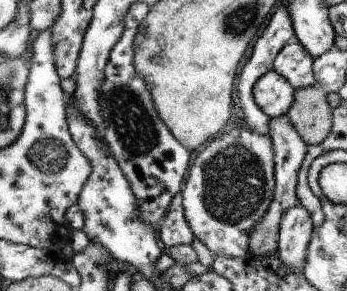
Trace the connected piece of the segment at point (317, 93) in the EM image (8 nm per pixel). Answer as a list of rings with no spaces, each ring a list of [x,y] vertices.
[[[321,88],[298,89],[295,102],[287,113],[295,130],[309,146],[321,144],[331,132],[331,108]]]

